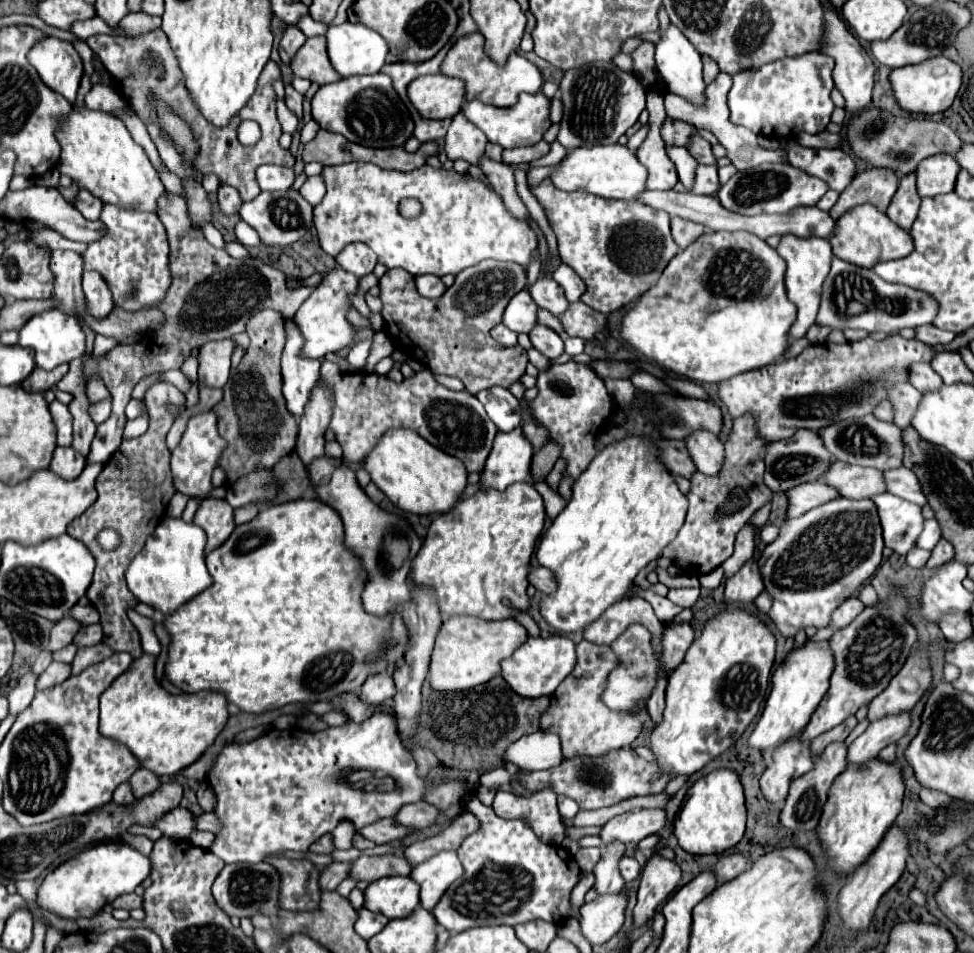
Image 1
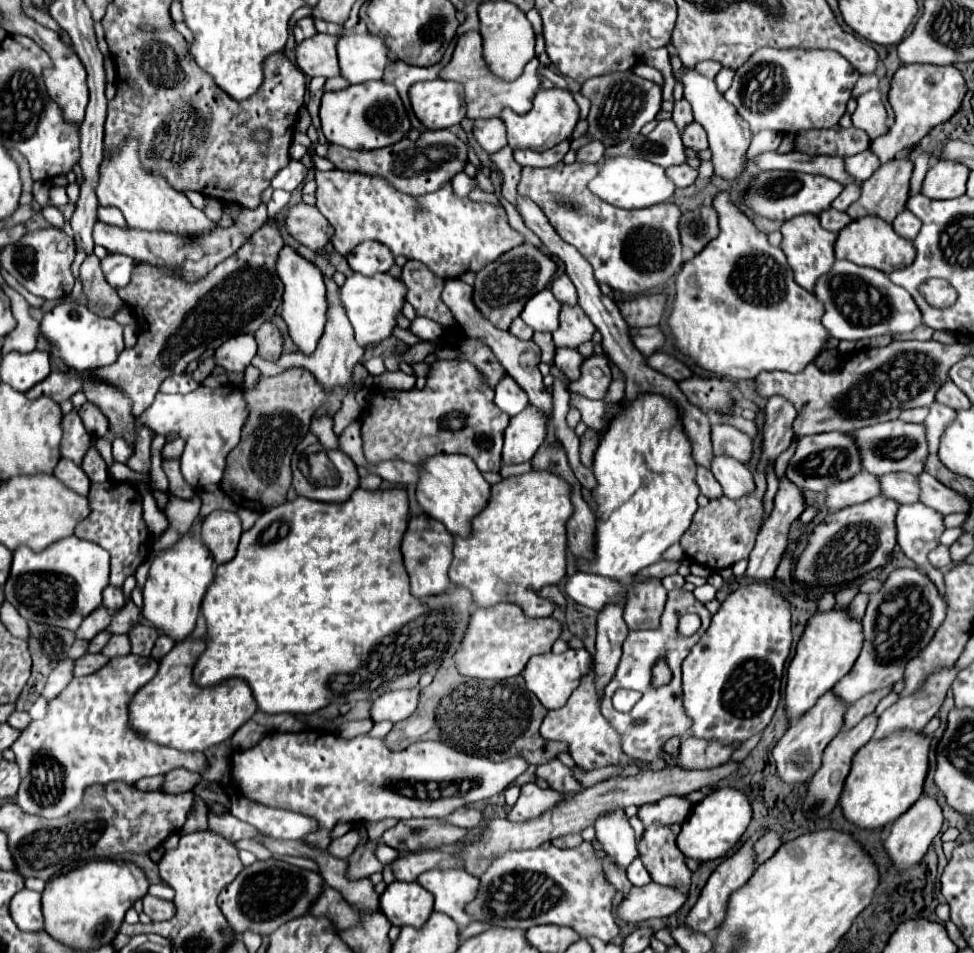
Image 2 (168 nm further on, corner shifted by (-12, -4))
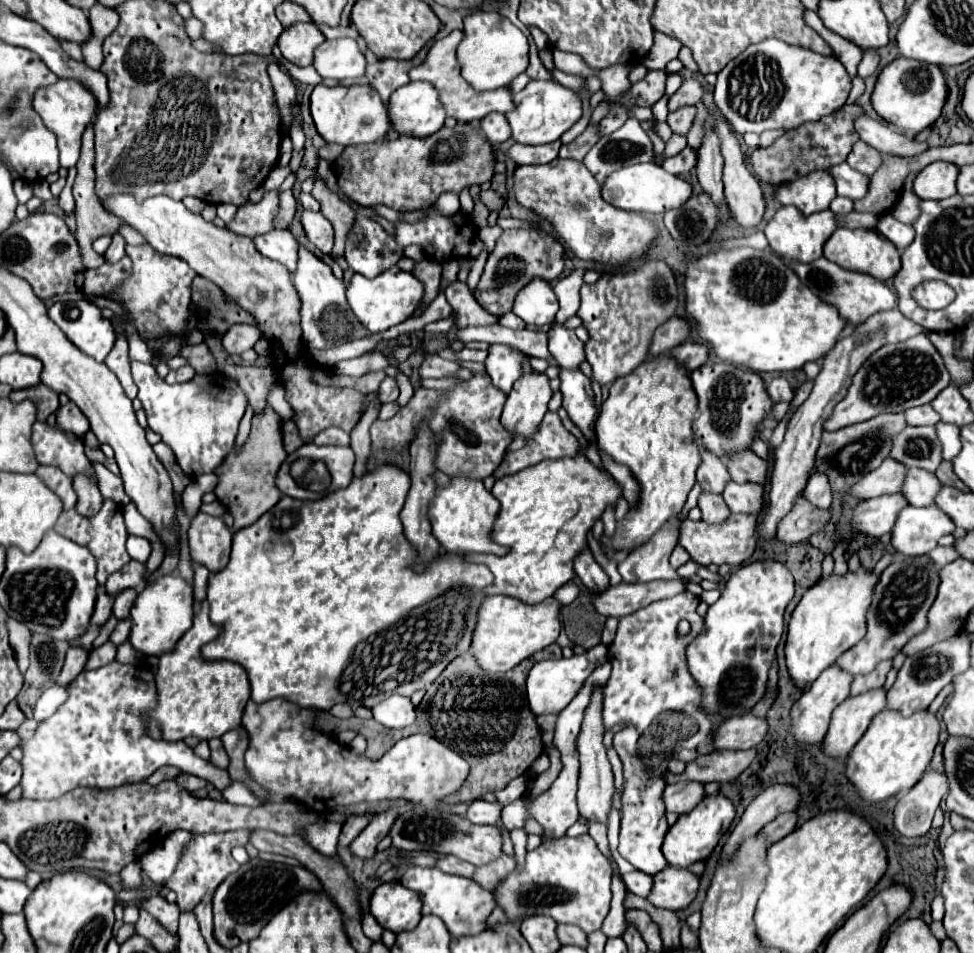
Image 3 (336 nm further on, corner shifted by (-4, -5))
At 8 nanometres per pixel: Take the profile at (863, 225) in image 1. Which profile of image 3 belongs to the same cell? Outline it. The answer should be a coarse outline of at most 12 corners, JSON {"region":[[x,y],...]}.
{"region":[[837,228],[823,256],[889,280],[899,250],[875,230]]}

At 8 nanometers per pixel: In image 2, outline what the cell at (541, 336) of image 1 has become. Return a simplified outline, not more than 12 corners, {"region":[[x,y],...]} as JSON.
{"region":[[557,349],[555,365],[575,381],[583,357],[577,349]]}

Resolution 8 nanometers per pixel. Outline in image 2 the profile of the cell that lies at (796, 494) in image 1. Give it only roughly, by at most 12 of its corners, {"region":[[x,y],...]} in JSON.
{"region":[[861,471],[827,489],[831,511],[881,493],[879,477]]}

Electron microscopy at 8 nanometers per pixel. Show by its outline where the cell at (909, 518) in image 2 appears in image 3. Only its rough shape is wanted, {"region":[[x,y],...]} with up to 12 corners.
{"region":[[905,506],[891,546],[925,556],[955,524],[937,506]]}

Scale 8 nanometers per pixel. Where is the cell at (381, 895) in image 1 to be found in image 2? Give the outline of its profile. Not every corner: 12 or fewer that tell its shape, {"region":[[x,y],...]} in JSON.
{"region":[[393,881],[381,895],[391,925],[421,927],[433,895],[415,881]]}

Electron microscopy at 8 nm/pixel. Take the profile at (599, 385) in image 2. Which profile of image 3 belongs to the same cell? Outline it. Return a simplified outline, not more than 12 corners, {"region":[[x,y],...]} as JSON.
{"region":[[661,260],[583,284],[591,382],[645,358],[677,308]]}

